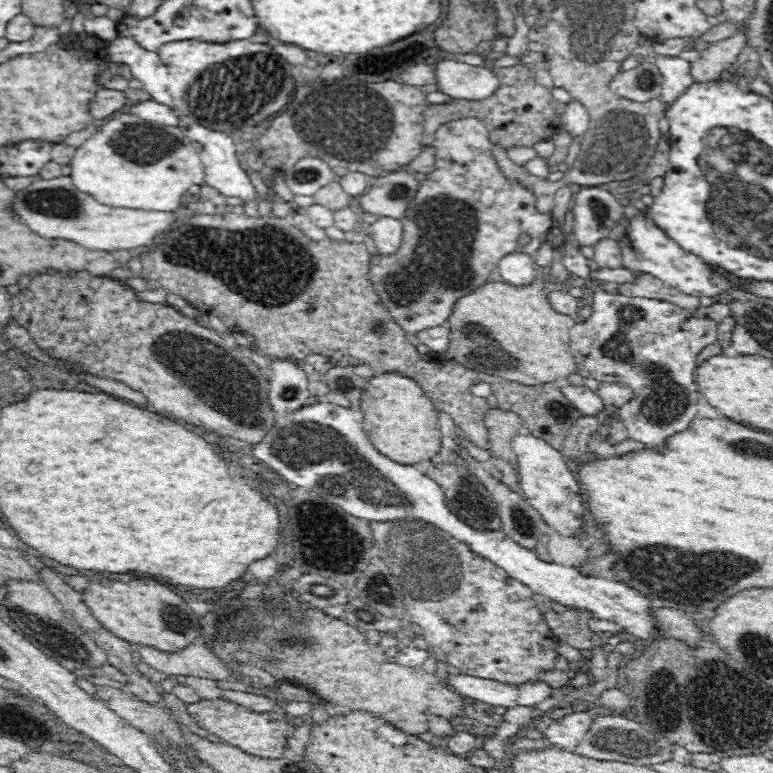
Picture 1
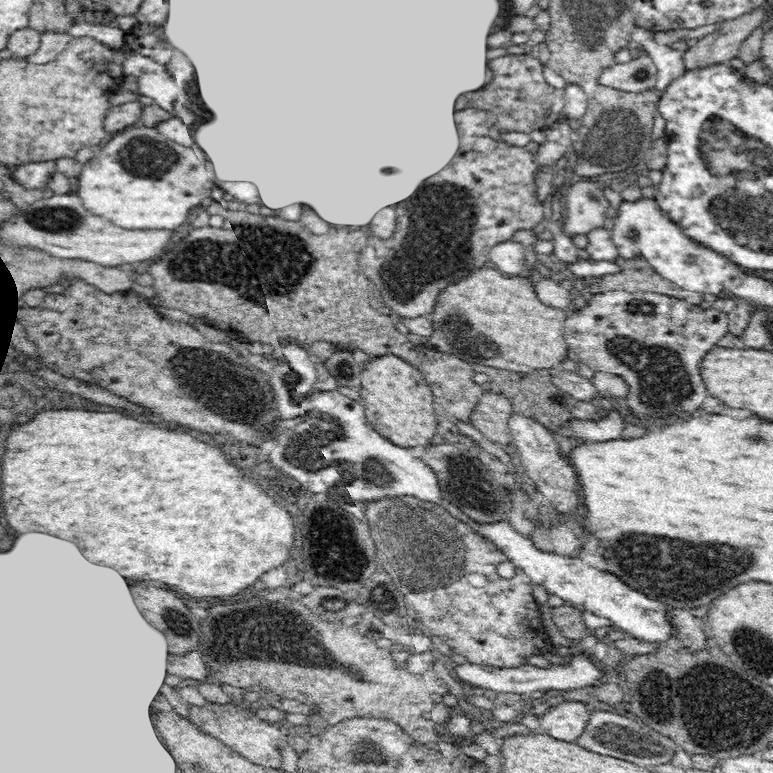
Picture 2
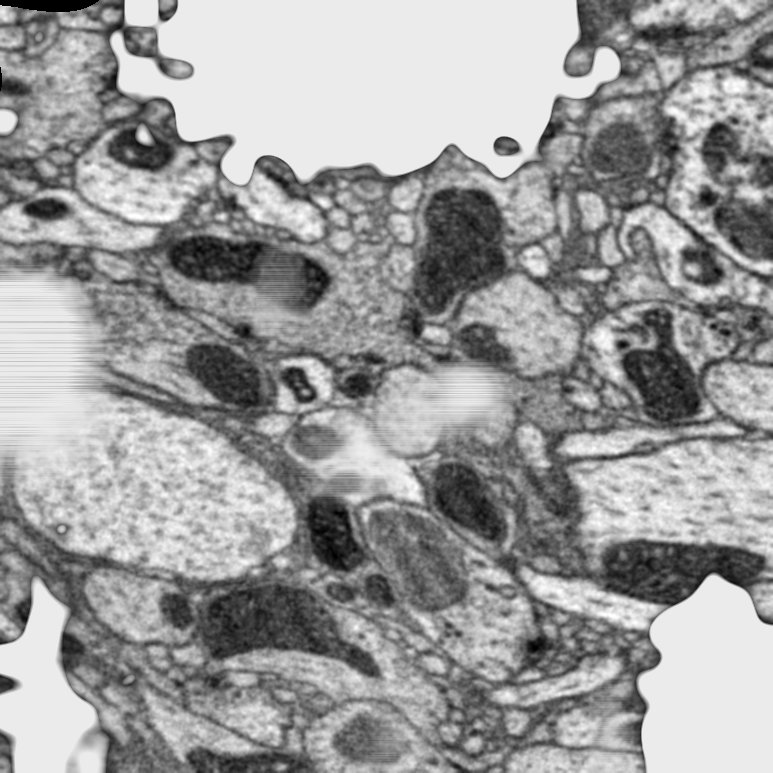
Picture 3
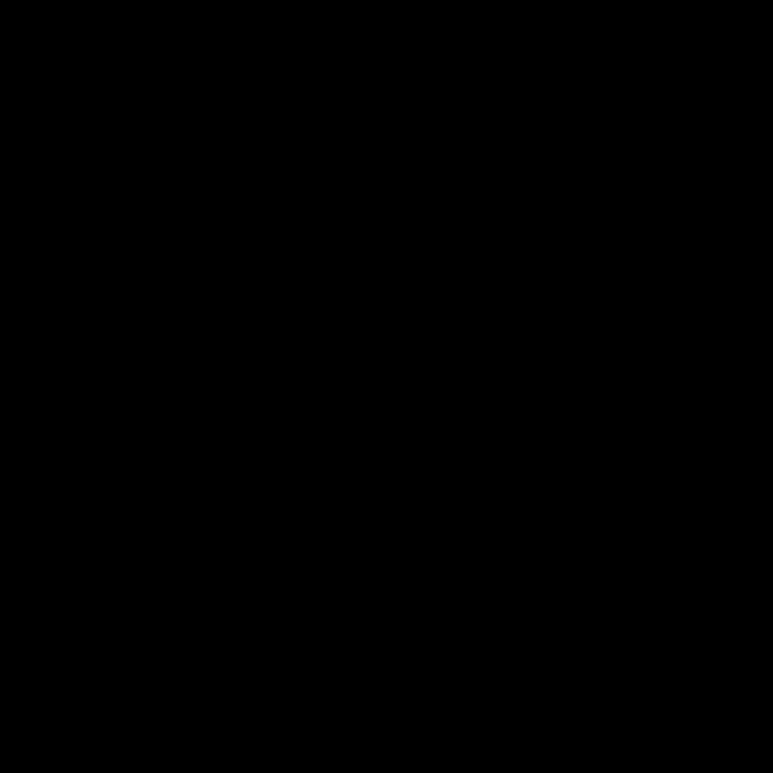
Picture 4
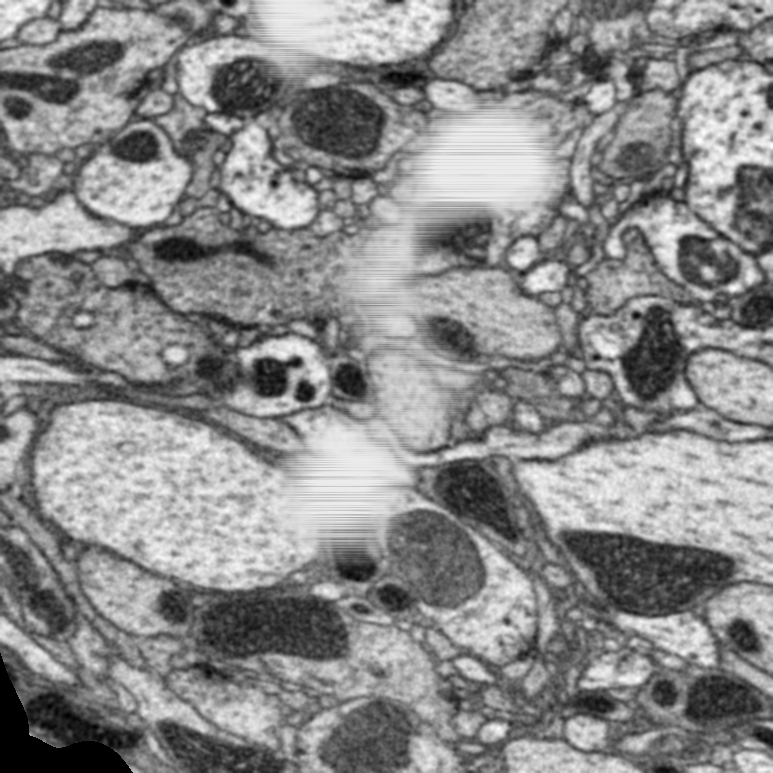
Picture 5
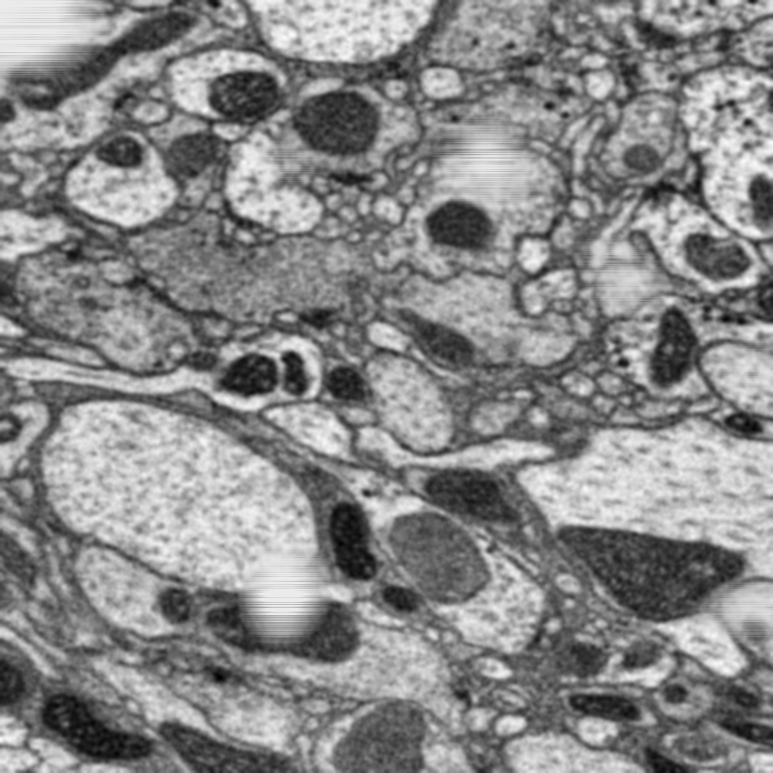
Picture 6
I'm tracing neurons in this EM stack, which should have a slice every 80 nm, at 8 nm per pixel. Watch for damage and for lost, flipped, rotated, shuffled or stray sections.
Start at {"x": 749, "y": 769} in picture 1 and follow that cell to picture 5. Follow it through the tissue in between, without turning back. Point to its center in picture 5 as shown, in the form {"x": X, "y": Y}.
{"x": 758, "y": 764}

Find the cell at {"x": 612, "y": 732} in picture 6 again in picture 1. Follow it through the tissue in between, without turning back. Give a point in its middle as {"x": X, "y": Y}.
{"x": 564, "y": 734}

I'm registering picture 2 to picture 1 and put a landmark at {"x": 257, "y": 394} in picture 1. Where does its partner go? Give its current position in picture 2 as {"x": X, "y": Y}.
{"x": 267, "y": 402}

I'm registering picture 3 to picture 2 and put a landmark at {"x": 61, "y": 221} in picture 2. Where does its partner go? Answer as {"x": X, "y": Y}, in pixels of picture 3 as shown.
{"x": 59, "y": 211}

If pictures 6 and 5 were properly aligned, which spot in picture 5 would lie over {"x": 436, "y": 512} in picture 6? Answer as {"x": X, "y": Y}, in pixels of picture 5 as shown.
{"x": 437, "y": 510}

